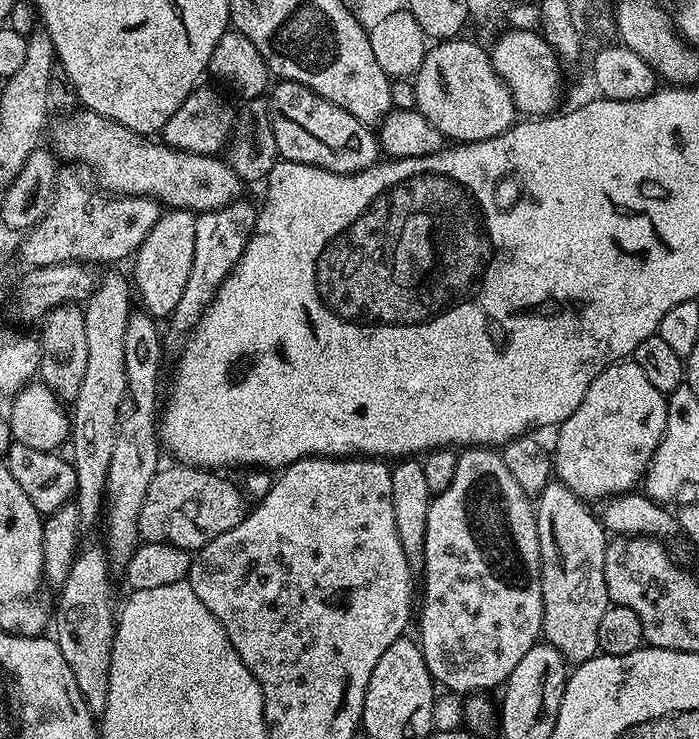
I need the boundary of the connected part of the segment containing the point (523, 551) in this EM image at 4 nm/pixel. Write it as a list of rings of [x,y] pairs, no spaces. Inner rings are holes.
[[[461,451],[450,486],[433,495],[430,514],[426,514],[422,579],[424,601],[418,604],[418,643],[433,680],[449,693],[484,694],[492,690],[488,688],[499,689],[544,631],[536,510],[499,451]]]

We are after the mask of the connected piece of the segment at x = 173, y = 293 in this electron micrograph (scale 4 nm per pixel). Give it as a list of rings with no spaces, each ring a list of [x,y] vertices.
[[[186,208],[161,211],[158,222],[154,222],[154,230],[146,234],[142,246],[136,251],[136,265],[132,268],[130,280],[139,307],[153,318],[171,317],[174,306],[178,306],[178,298],[182,298],[182,290],[186,290],[186,282],[190,282],[190,266],[194,266],[196,217],[197,213],[189,212]]]

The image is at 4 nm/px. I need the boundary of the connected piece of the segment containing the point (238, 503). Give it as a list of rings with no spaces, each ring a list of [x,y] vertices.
[[[180,462],[173,465],[173,468],[161,467],[150,482],[150,490],[146,490],[142,514],[138,514],[141,541],[168,543],[187,550],[199,550],[214,542],[218,534],[234,530],[234,526],[244,520],[245,493],[237,485],[236,489],[224,474],[185,466]]]

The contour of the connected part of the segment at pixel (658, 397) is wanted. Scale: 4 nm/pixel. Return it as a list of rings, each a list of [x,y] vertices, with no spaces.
[[[635,359],[619,360],[590,382],[578,410],[559,425],[554,447],[555,479],[585,502],[604,502],[635,489],[662,442],[667,421],[665,393],[646,379]]]

